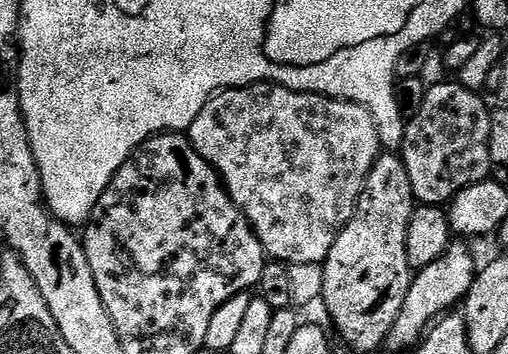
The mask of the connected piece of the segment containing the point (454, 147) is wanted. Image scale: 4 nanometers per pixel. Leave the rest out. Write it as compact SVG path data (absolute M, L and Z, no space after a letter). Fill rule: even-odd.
M456 80L431 83L418 116L407 119L402 157L419 205L447 207L462 188L470 188L491 175L492 110L480 97L477 91L467 90Z

